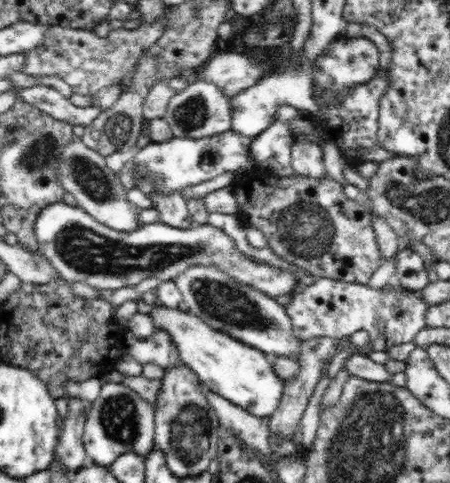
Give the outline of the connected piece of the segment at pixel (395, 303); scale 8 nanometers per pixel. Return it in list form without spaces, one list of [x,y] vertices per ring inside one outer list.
[[[319,277],[313,284],[304,286],[300,293],[293,295],[286,305],[287,314],[292,317],[294,335],[304,342],[319,336],[333,339],[350,337],[357,330],[366,330],[370,337],[369,350],[377,353],[384,353],[394,345],[409,343],[426,325],[429,306],[420,297],[419,290],[396,287],[397,283],[394,283],[393,289],[371,288],[367,284]]]

